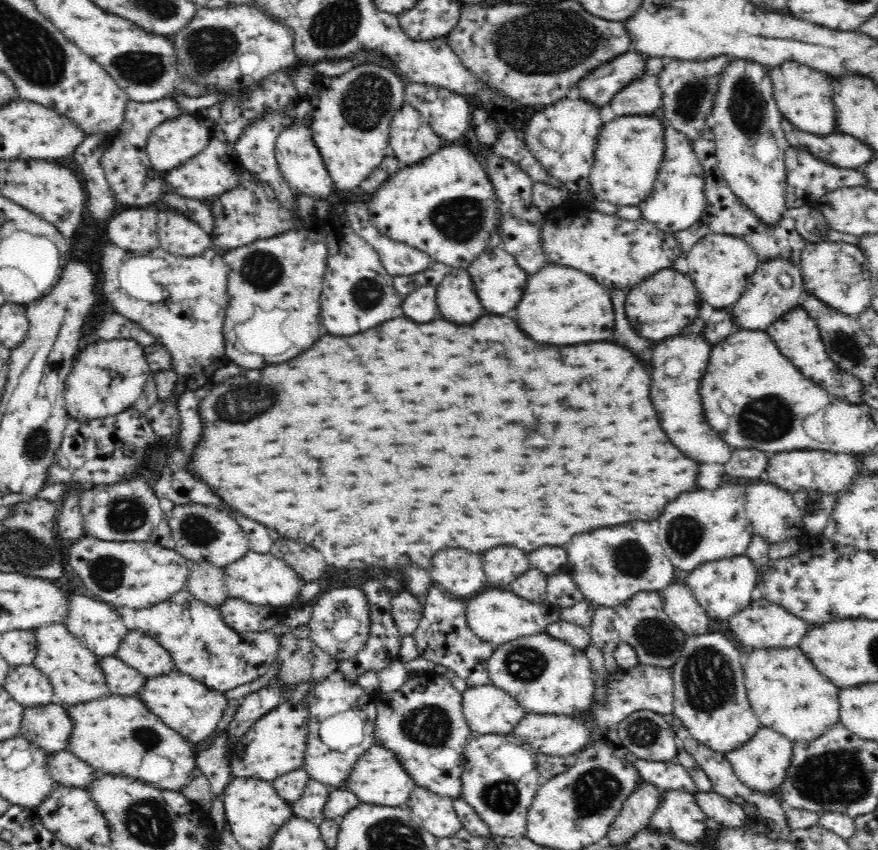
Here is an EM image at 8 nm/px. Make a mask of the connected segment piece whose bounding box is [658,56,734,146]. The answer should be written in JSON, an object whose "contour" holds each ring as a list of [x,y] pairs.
{"contour":[[[719,56],[705,61],[666,61],[665,67],[659,76],[659,85],[662,89],[662,106],[658,115],[668,126],[678,133],[688,137],[691,146],[700,138],[701,130],[710,125],[714,94],[718,90],[718,80],[724,66],[731,57]]]}

